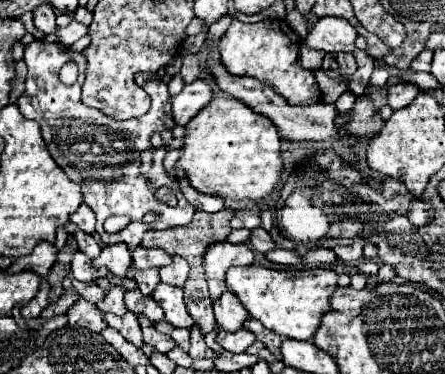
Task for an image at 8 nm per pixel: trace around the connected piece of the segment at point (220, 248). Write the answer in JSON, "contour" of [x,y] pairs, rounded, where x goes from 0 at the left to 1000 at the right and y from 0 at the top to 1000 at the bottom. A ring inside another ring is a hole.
{"contour":[[[517,647],[476,652],[458,684],[472,797],[490,802],[490,791],[499,791],[499,781],[508,775],[512,717],[562,706],[571,706],[571,674],[562,668],[557,652],[517,652]]]}

